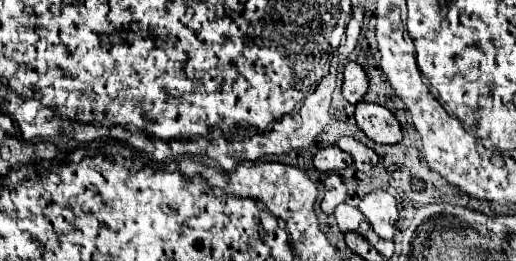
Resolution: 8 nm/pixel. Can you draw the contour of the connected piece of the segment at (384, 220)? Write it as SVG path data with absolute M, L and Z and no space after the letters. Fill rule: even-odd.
M372 191L360 201L358 209L362 211L362 215L368 219L372 229L382 239L394 239L398 209L396 209L396 201L394 201L394 197L390 193Z

